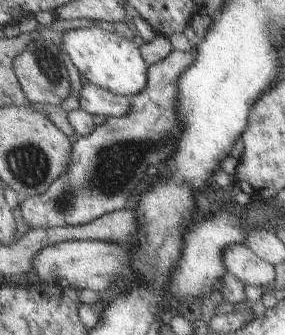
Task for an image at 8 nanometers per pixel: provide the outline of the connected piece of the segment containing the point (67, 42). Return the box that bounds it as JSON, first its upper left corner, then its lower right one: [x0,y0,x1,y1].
[62,27,145,97]

